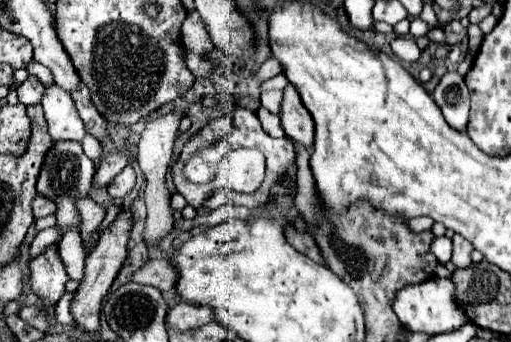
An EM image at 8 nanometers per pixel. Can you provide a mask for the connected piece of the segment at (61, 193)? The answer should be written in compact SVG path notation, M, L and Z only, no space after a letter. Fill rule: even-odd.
M55 141L53 147L45 153L45 159L37 177L37 193L43 197L49 197L57 205L55 217L57 217L57 227L61 237L69 229L81 231L81 215L77 209L77 201L89 197L93 173L95 173L95 163L85 155L79 141Z

